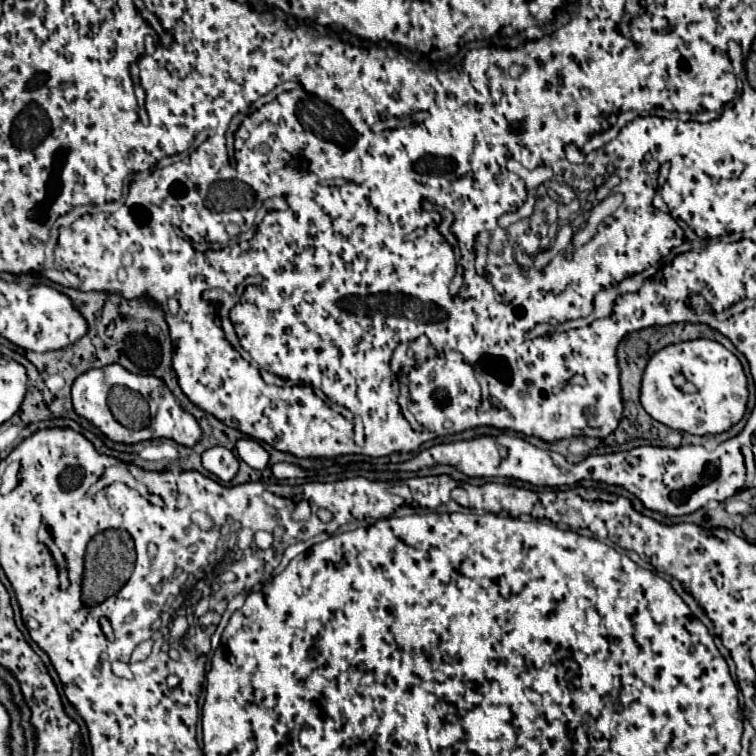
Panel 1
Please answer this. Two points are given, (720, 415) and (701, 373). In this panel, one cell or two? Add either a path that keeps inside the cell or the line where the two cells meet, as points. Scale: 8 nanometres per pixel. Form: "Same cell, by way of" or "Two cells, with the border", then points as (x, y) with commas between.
Same cell, by way of (719, 414), (710, 381)

